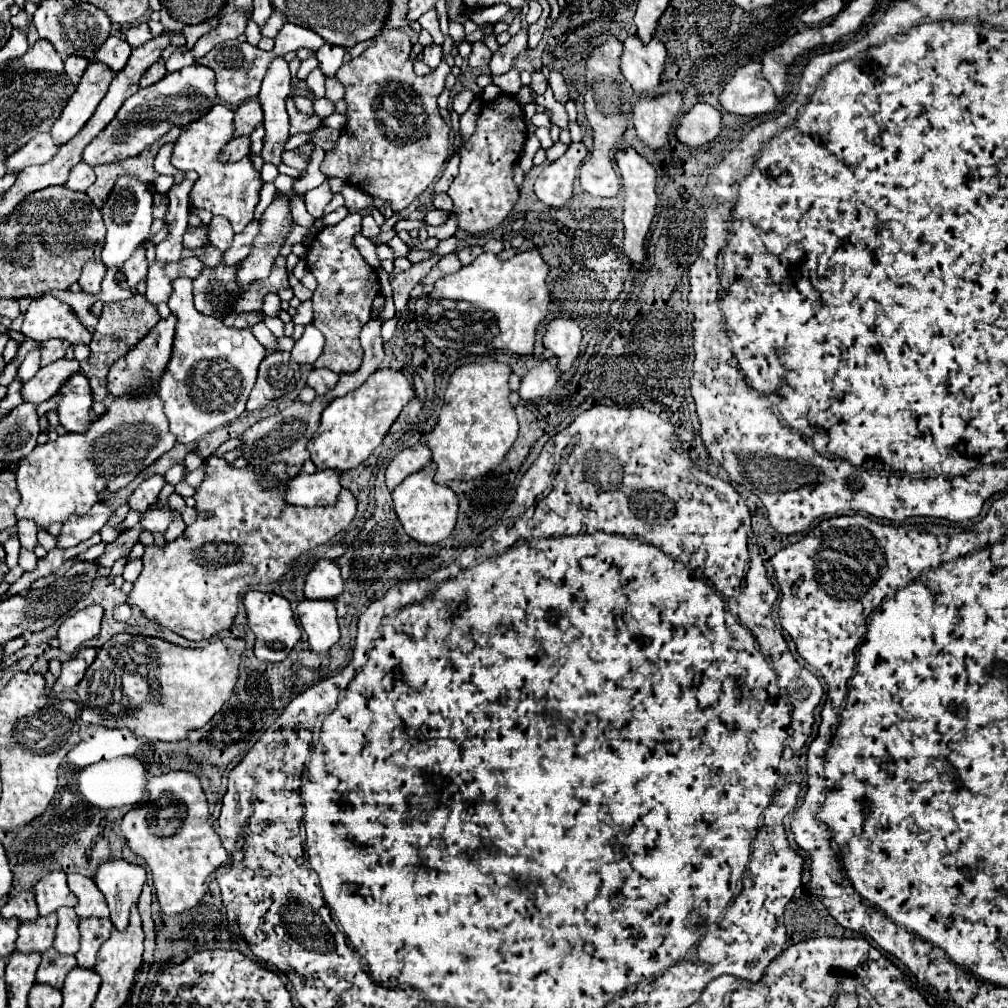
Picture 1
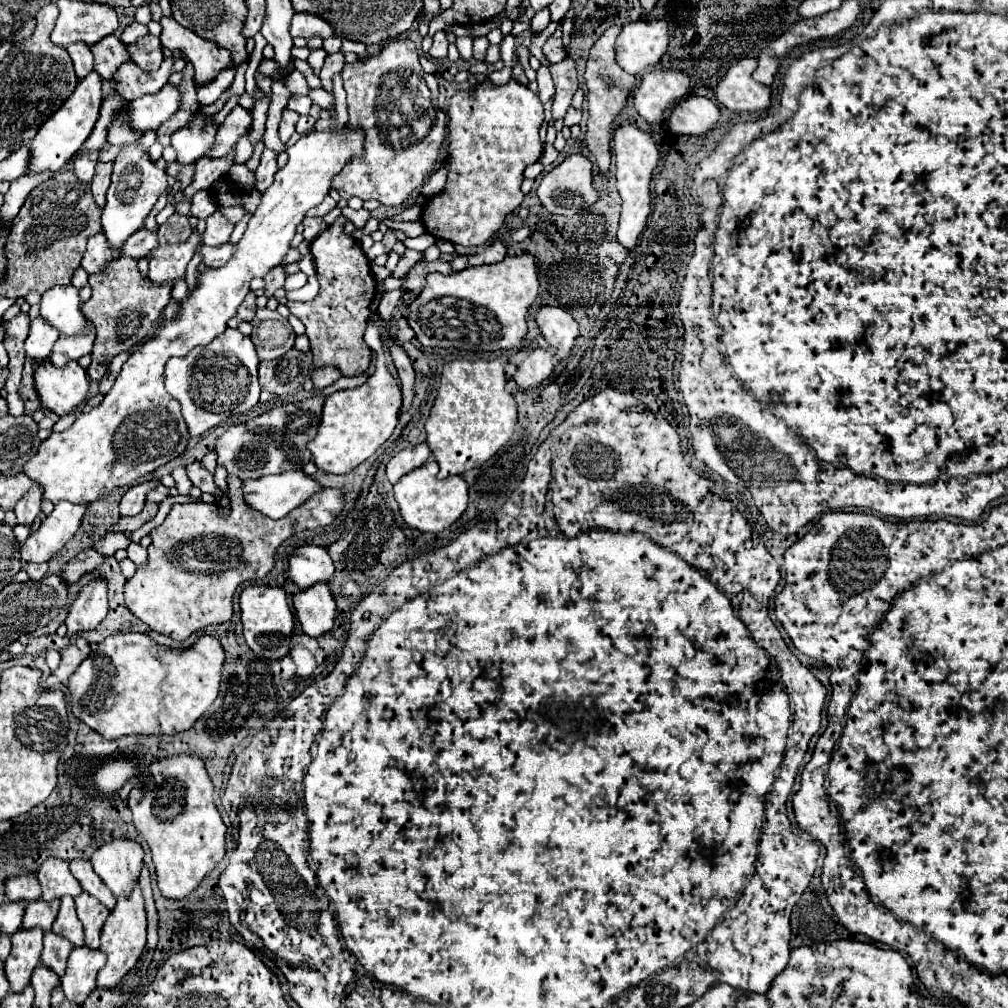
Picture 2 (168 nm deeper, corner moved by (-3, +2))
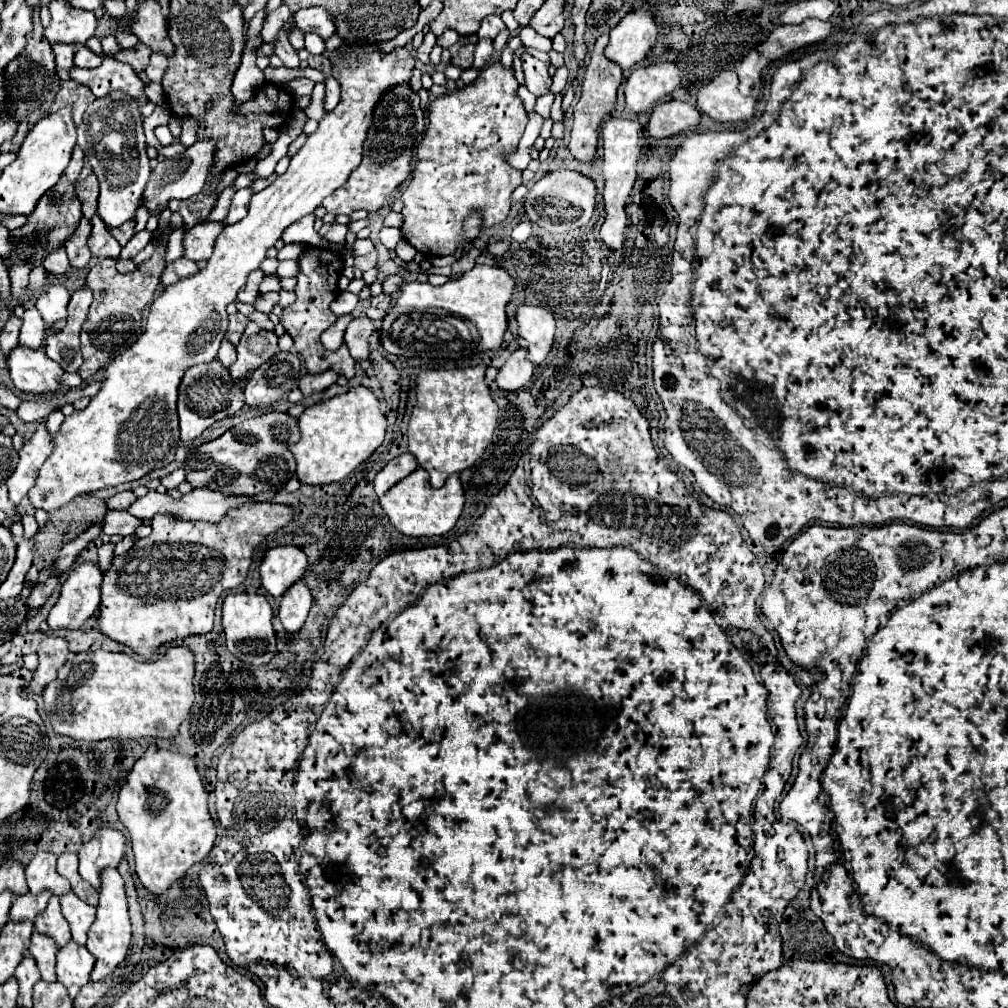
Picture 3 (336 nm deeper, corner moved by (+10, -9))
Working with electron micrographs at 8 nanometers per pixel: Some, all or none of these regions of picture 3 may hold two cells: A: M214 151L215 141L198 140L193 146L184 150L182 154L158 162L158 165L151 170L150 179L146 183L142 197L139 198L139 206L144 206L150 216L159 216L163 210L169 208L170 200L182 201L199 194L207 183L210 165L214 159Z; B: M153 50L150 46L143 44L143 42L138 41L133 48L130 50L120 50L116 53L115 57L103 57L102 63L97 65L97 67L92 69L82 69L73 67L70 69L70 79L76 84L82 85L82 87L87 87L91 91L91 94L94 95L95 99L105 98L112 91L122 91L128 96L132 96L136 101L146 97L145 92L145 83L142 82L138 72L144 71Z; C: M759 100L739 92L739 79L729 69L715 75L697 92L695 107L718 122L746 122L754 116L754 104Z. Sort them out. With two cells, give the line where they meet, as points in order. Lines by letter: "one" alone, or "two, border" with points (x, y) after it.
A: one
B: two, border (115, 58), (127, 63), (136, 73)
C: one

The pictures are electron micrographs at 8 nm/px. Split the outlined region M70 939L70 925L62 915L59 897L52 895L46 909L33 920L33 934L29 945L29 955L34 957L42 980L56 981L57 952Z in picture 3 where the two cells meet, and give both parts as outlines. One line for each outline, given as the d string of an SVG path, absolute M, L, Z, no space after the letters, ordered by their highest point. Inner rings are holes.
M52 895L46 909L33 920L33 929L54 938L59 947L66 946L71 939L70 925L62 915L59 897Z
M33 929L29 945L29 955L34 957L40 969L41 979L46 982L54 982L57 979L55 969L58 950L59 946L54 941L54 938Z

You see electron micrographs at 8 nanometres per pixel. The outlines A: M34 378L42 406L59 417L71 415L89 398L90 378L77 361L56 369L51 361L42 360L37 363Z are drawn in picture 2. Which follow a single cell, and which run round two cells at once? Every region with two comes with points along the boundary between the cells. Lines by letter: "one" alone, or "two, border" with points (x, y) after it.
A: one

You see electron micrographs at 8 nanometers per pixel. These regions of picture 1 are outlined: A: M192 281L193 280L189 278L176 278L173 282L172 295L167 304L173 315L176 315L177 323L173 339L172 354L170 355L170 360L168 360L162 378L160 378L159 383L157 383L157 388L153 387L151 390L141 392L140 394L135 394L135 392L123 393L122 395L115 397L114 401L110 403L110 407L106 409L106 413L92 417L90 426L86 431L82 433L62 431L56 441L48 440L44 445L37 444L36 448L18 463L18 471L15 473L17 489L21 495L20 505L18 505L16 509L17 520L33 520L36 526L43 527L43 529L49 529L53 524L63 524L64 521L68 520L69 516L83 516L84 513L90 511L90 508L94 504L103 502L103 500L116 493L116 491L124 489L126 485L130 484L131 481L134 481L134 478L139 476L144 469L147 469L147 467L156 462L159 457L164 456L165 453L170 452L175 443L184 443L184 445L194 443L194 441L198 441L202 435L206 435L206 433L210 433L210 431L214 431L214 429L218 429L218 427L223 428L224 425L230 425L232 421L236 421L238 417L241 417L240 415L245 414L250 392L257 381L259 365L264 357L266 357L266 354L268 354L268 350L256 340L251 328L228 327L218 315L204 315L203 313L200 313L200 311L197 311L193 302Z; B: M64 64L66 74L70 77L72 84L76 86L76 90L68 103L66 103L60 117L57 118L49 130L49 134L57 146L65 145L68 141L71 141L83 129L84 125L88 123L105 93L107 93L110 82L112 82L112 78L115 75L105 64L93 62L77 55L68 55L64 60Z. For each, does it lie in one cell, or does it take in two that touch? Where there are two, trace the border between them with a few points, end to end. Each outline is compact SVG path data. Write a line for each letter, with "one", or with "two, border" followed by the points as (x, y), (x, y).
A: two, border (157, 388), (162, 401), (163, 414), (168, 421), (169, 430), (177, 442)
B: two, border (92, 61), (83, 71), (77, 86)

